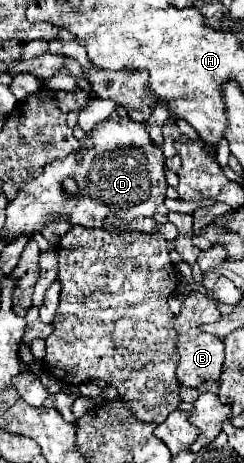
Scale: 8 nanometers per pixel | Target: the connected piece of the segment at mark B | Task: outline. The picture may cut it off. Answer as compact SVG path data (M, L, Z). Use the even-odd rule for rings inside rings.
M199 291L187 295L183 299L183 307L179 315L175 315L173 325L177 331L177 349L179 349L179 365L177 365L177 379L185 387L199 387L209 379L221 379L223 373L223 341L211 337L209 333L201 333L201 323L213 323L221 317L219 309Z

